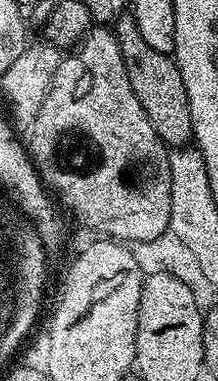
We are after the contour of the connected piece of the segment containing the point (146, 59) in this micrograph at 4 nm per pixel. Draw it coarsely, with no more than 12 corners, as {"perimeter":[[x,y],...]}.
{"perimeter":[[133,16],[112,28],[128,83],[168,147],[194,136],[173,56],[148,47]]}

